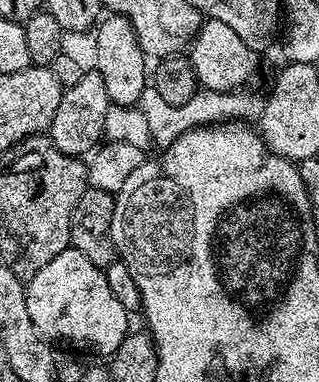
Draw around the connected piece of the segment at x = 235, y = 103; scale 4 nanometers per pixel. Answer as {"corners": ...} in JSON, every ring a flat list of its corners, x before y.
{"corners":[[147,85,141,94,139,108,149,126,152,142,158,148,164,149,170,147,183,133,196,127,214,126,228,121,260,122,265,100,262,94,251,93,249,89,242,91,199,89,195,97,191,97,186,104,172,106,160,96,157,89]]}

